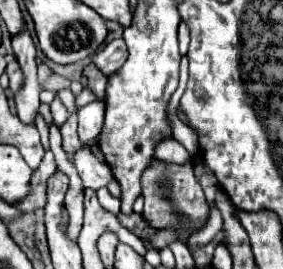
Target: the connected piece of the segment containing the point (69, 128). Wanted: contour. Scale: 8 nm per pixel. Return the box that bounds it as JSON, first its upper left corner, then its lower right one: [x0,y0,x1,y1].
[60,113,82,162]

